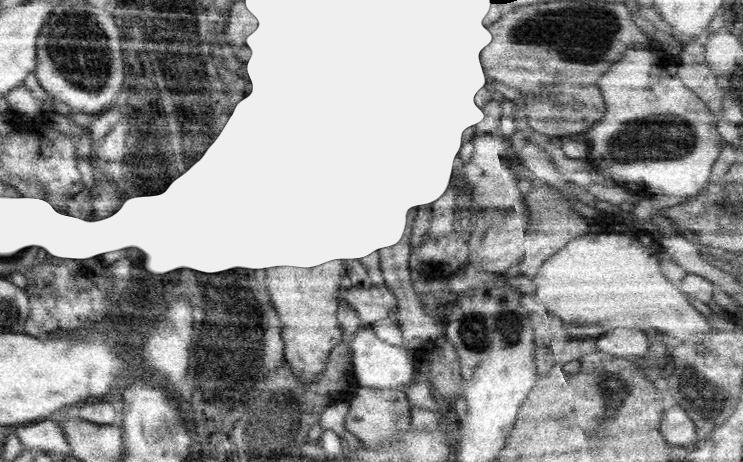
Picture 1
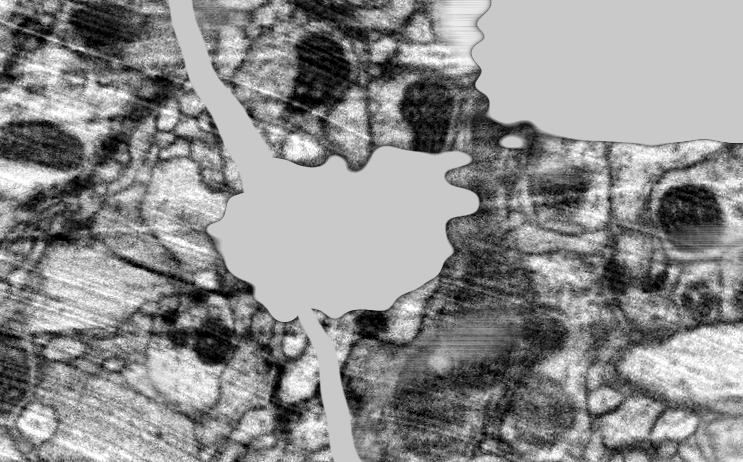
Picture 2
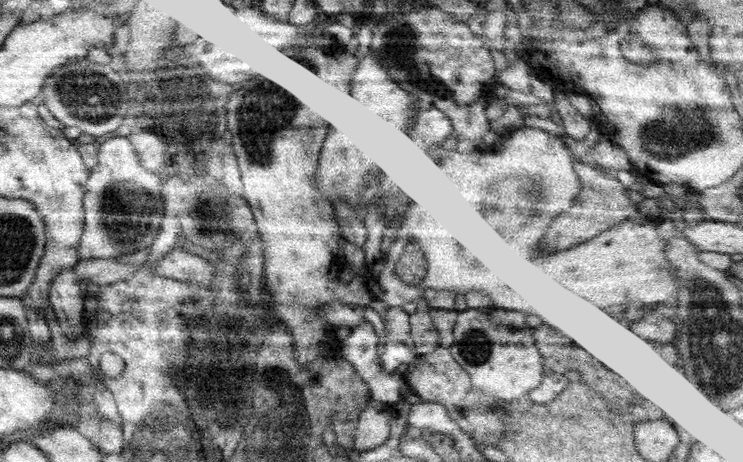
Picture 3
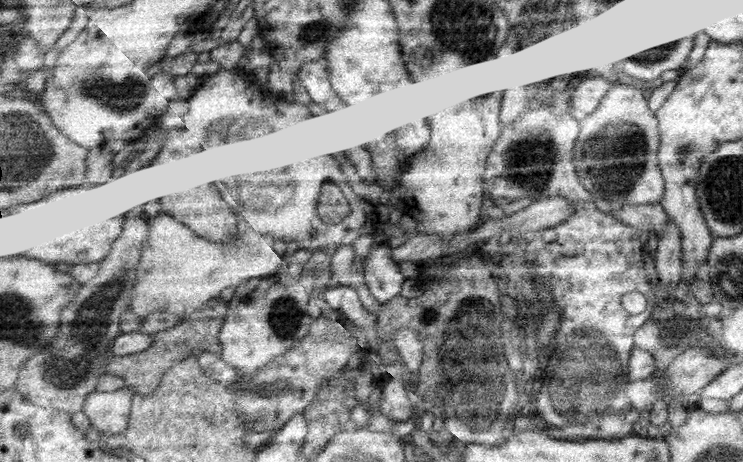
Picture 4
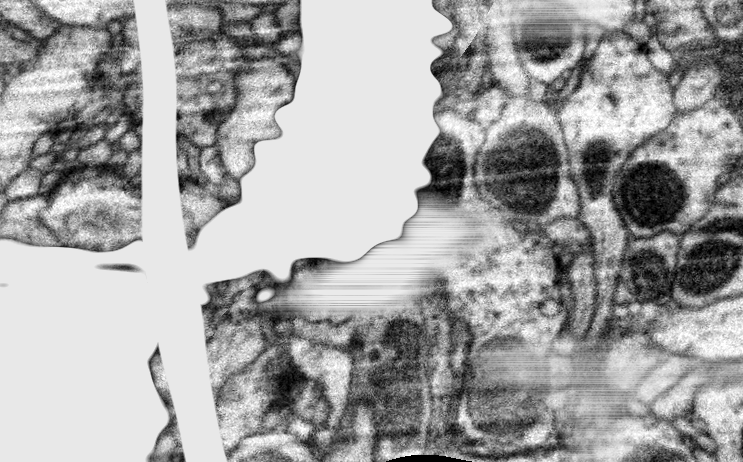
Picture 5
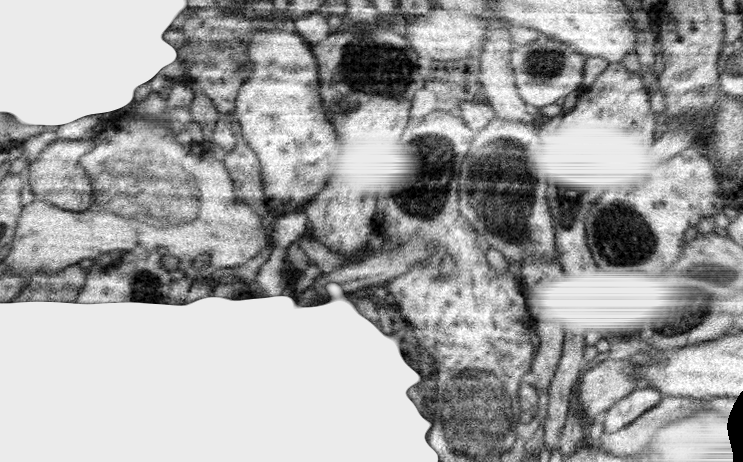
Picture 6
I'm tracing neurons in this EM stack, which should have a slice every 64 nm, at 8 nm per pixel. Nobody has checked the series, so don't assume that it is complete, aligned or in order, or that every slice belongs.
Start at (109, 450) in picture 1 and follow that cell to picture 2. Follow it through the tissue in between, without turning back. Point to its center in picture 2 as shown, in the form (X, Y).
(621, 431)

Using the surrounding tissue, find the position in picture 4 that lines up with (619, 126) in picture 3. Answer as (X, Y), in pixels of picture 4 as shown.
(144, 60)

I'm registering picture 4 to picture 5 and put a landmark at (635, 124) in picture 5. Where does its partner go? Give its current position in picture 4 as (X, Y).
(730, 121)

